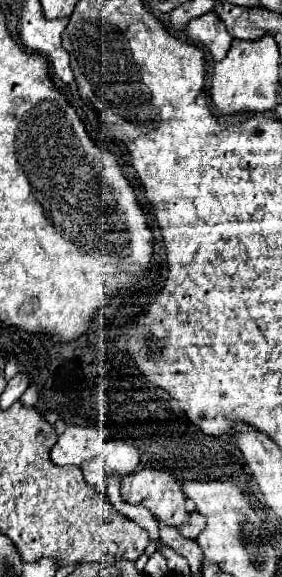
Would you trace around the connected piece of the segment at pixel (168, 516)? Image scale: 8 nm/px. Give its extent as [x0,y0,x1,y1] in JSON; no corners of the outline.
[121,468,189,528]

